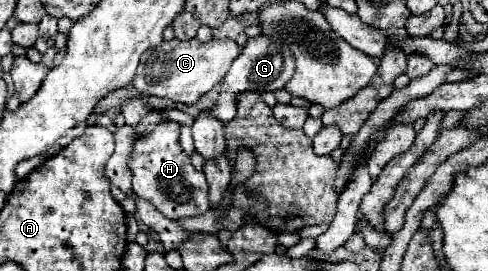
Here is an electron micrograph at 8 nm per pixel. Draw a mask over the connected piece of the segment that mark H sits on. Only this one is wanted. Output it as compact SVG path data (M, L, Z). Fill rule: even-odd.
M165 121L151 135L139 137L135 141L129 167L133 171L133 191L137 193L137 197L147 199L165 217L195 217L211 209L205 173L197 171L191 165L189 155L181 148L180 127L177 122Z

